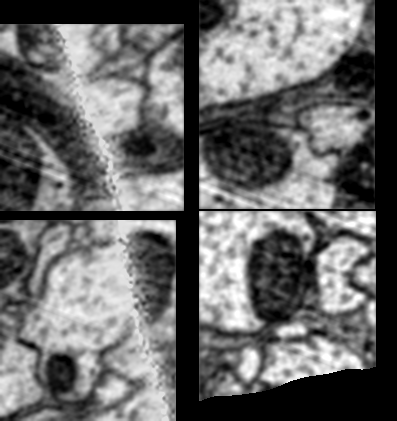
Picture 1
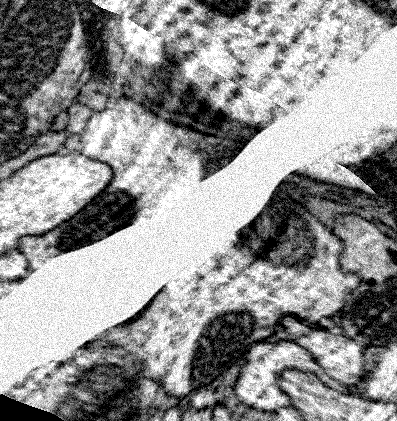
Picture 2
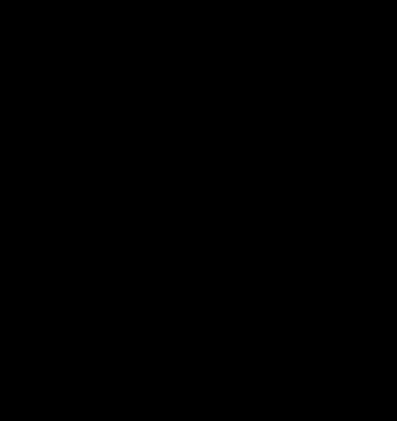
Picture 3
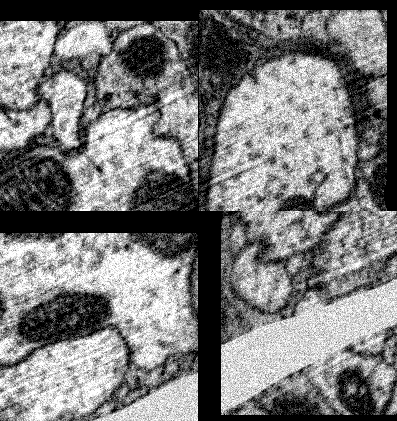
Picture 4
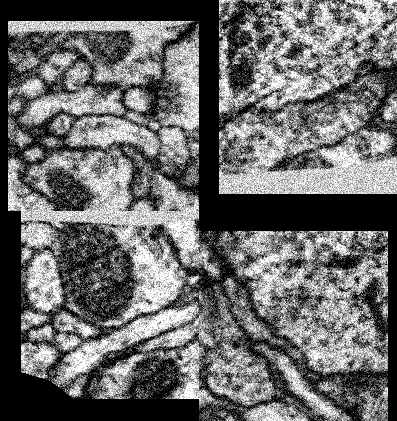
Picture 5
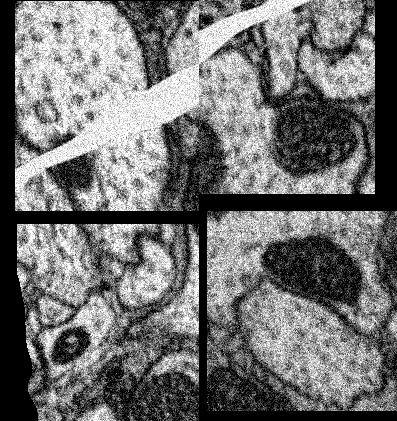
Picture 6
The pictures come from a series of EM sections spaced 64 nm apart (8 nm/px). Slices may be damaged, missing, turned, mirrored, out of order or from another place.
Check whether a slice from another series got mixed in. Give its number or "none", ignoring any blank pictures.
5

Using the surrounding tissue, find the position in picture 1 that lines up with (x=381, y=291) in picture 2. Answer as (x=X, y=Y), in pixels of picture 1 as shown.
(x=362, y=150)

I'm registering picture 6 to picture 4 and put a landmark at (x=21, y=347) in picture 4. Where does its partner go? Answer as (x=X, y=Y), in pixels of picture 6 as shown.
(x=358, y=311)

